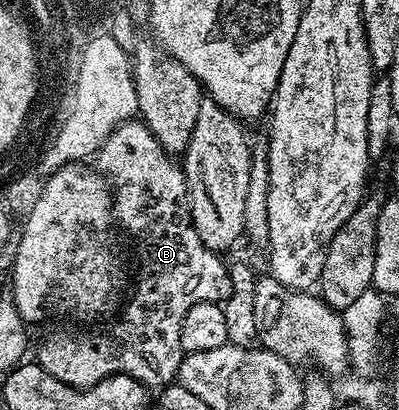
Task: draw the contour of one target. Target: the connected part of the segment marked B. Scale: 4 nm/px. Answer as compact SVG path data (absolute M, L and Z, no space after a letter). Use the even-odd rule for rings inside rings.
M137 118L118 125L95 153L95 167L108 180L113 193L114 221L122 233L125 231L133 239L133 248L137 251L137 281L134 284L132 281L131 295L123 311L116 317L117 324L110 326L106 336L42 338L35 356L36 363L67 386L85 389L111 375L130 375L153 390L174 383L183 355L179 330L183 326L183 318L187 318L187 310L199 302L223 302L231 294L231 278L226 261L221 261L224 259L212 252L203 238L199 238L189 213L189 183L185 180L185 170L178 161L176 164L173 160L176 159L163 150L163 146L159 146L155 134L151 134L149 127Z

